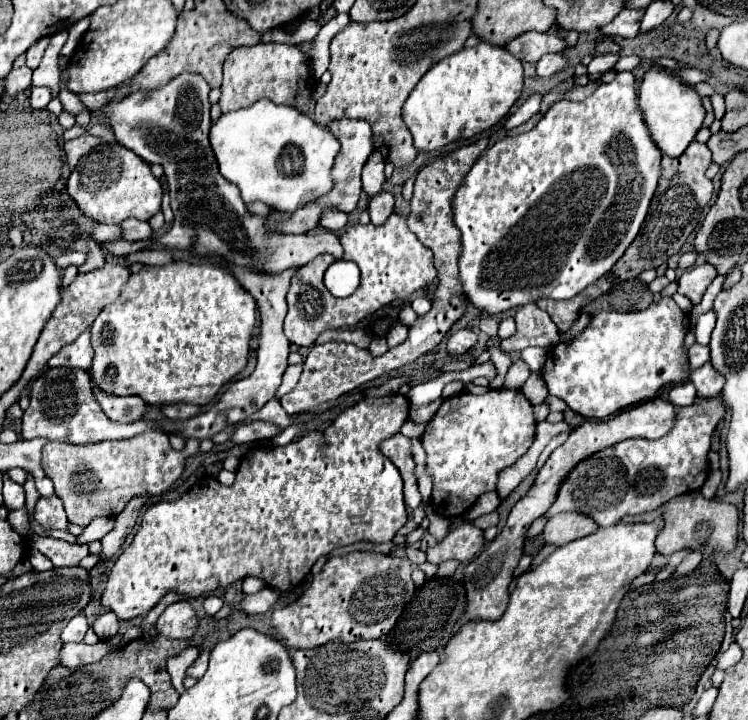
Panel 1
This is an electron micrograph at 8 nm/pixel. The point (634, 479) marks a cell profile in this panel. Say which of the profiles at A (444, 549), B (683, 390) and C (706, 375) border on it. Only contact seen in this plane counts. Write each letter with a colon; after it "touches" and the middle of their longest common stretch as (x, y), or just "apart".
A: apart
B: touches (686, 405)
C: touches (710, 398)

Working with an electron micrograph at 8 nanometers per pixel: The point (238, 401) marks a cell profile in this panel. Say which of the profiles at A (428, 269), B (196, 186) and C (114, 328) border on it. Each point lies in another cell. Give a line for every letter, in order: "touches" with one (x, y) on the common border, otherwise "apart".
A: touches (286, 310)
B: touches (259, 272)
C: touches (243, 287)

